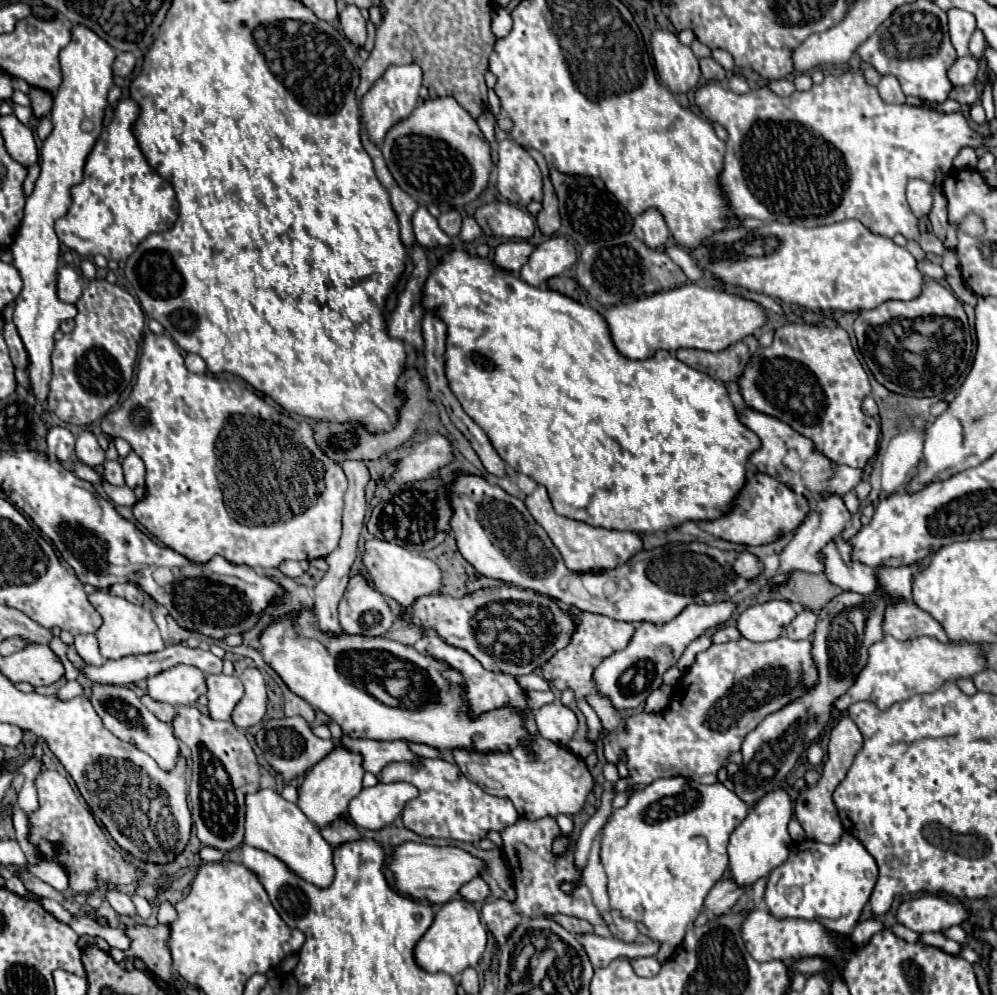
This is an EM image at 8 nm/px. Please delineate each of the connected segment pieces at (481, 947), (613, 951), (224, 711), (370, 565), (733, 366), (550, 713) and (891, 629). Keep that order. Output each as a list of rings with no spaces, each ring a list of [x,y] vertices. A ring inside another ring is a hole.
[[[450,900],[446,902],[428,932],[420,938],[414,948],[414,956],[420,968],[426,972],[444,972],[452,978],[458,978],[466,968],[476,968],[488,942],[488,930],[480,920],[480,912],[466,900]]]
[[[580,934],[578,942],[584,946],[592,966],[608,966],[614,958],[618,956],[626,956],[626,958],[636,958],[636,956],[648,956],[648,954],[656,954],[658,944],[626,944],[620,942],[612,936],[602,938],[596,934]]]
[[[212,674],[206,678],[208,686],[208,710],[216,720],[230,720],[230,714],[238,700],[244,696],[244,686],[238,676]]]
[[[376,538],[368,540],[364,554],[362,554],[362,562],[364,562],[366,574],[372,578],[374,586],[384,596],[394,598],[402,606],[412,606],[418,598],[440,594],[440,590],[444,588],[444,574],[434,560],[420,556],[418,552],[410,552],[402,546],[384,542],[384,540],[376,540]]]
[[[736,342],[716,354],[704,350],[678,350],[676,358],[714,380],[736,382],[750,362],[750,350],[744,342]]]
[[[560,702],[542,706],[540,710],[536,710],[534,720],[536,720],[538,734],[542,738],[552,740],[556,744],[560,742],[562,746],[568,744],[568,740],[576,734],[576,728],[578,728],[576,714]]]
[[[896,602],[896,606],[886,608],[884,632],[896,640],[934,636],[940,642],[948,642],[942,626],[912,602]]]

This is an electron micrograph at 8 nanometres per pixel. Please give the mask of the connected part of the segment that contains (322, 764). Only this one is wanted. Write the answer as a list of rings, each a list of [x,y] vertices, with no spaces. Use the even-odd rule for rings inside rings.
[[[336,746],[306,776],[298,798],[300,810],[304,810],[304,814],[308,814],[308,818],[312,818],[312,822],[316,822],[316,826],[320,828],[330,824],[334,818],[340,818],[348,810],[350,800],[362,790],[362,776],[364,776],[362,756],[350,752],[344,746]]]

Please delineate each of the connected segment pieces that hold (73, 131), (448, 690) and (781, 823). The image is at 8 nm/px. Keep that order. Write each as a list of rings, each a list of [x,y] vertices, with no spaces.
[[[72,24],[72,40],[60,52],[60,66],[64,82],[54,96],[54,106],[50,114],[52,134],[44,140],[40,150],[40,178],[36,180],[34,192],[26,200],[24,218],[20,232],[16,234],[10,250],[14,256],[14,266],[22,276],[22,292],[16,298],[14,324],[20,332],[20,338],[28,350],[30,366],[28,376],[32,382],[32,392],[38,398],[36,412],[44,410],[48,396],[48,382],[52,374],[50,354],[54,348],[54,332],[60,328],[60,322],[76,316],[74,304],[64,304],[56,296],[56,270],[60,258],[60,242],[54,232],[54,222],[68,212],[70,206],[70,188],[80,182],[84,162],[92,150],[96,138],[102,130],[104,108],[108,106],[106,96],[112,86],[112,62],[114,48],[100,38],[96,32],[82,24]]]
[[[304,612],[300,616],[294,616],[294,618],[280,618],[280,620],[272,620],[260,634],[260,646],[262,646],[262,656],[264,656],[264,662],[284,680],[284,684],[294,692],[298,694],[300,698],[304,698],[312,708],[318,708],[322,710],[324,714],[328,714],[334,722],[340,724],[342,732],[350,738],[370,738],[370,740],[384,740],[384,742],[390,742],[390,740],[408,740],[408,742],[416,742],[416,744],[428,744],[428,746],[434,746],[438,750],[474,750],[474,752],[508,752],[520,744],[526,744],[530,740],[530,734],[526,732],[526,724],[524,724],[524,716],[518,708],[514,706],[500,706],[500,708],[494,708],[494,710],[488,710],[488,712],[482,712],[478,716],[472,716],[470,714],[470,708],[466,704],[466,696],[464,696],[464,676],[454,670],[452,666],[448,666],[446,662],[434,658],[434,656],[426,656],[426,654],[420,654],[414,646],[408,646],[408,644],[402,644],[402,642],[396,642],[396,640],[390,640],[386,636],[364,636],[364,634],[332,634],[332,632],[322,632],[318,628],[318,622],[316,622],[316,616],[314,612]]]
[[[774,788],[772,792],[764,794],[748,812],[748,816],[734,828],[730,834],[728,844],[728,856],[730,856],[730,872],[732,878],[744,886],[754,884],[758,878],[768,876],[772,868],[780,866],[788,858],[790,848],[790,834],[788,834],[788,822],[792,818],[792,802],[784,788]]]

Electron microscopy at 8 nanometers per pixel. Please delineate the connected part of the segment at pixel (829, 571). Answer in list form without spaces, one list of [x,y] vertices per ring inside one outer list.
[[[842,536],[830,540],[822,550],[820,558],[824,562],[826,578],[840,586],[842,590],[852,590],[860,594],[872,594],[876,590],[876,572],[862,562],[852,558],[852,546]]]

